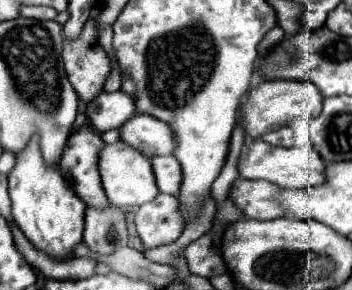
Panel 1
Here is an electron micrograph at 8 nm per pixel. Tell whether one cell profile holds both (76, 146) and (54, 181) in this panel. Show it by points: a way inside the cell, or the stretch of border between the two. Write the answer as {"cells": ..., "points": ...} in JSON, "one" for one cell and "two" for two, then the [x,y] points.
{"cells":"two","points":[[59,163],[62,174],[71,183],[71,187],[87,206]]}

